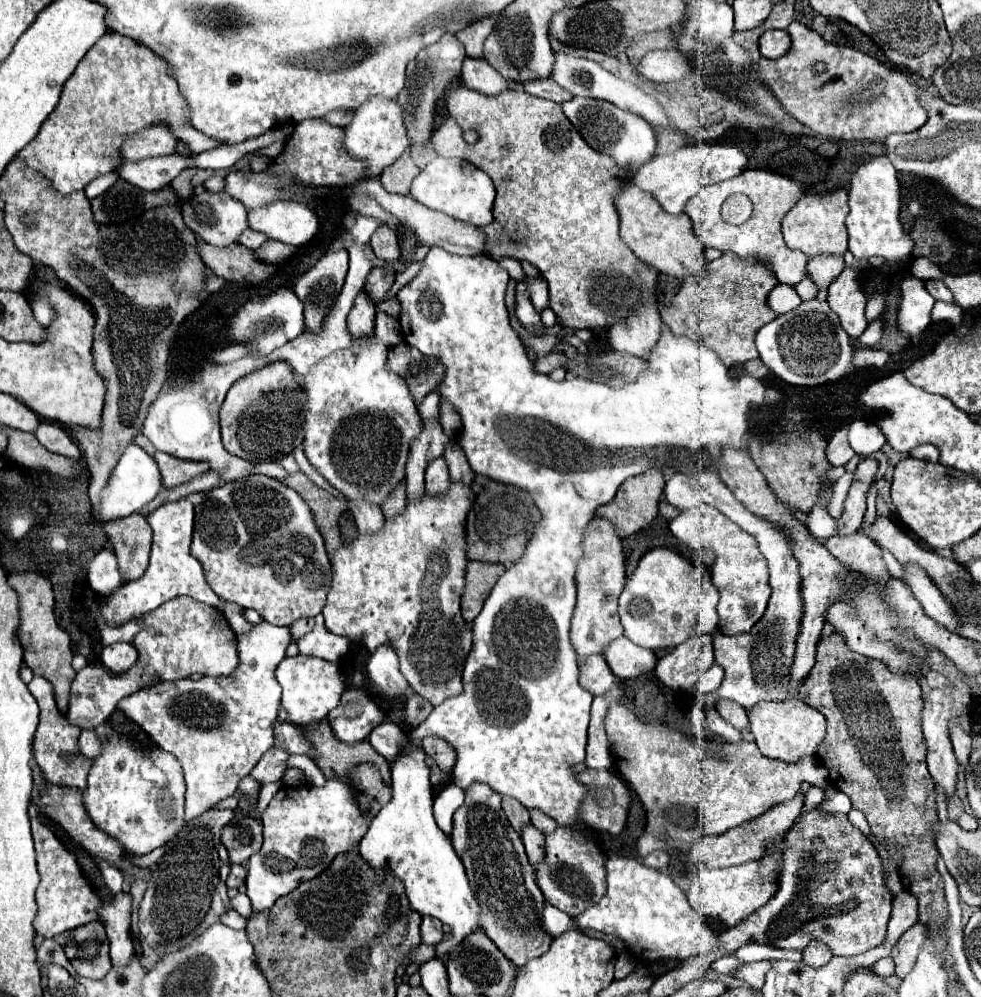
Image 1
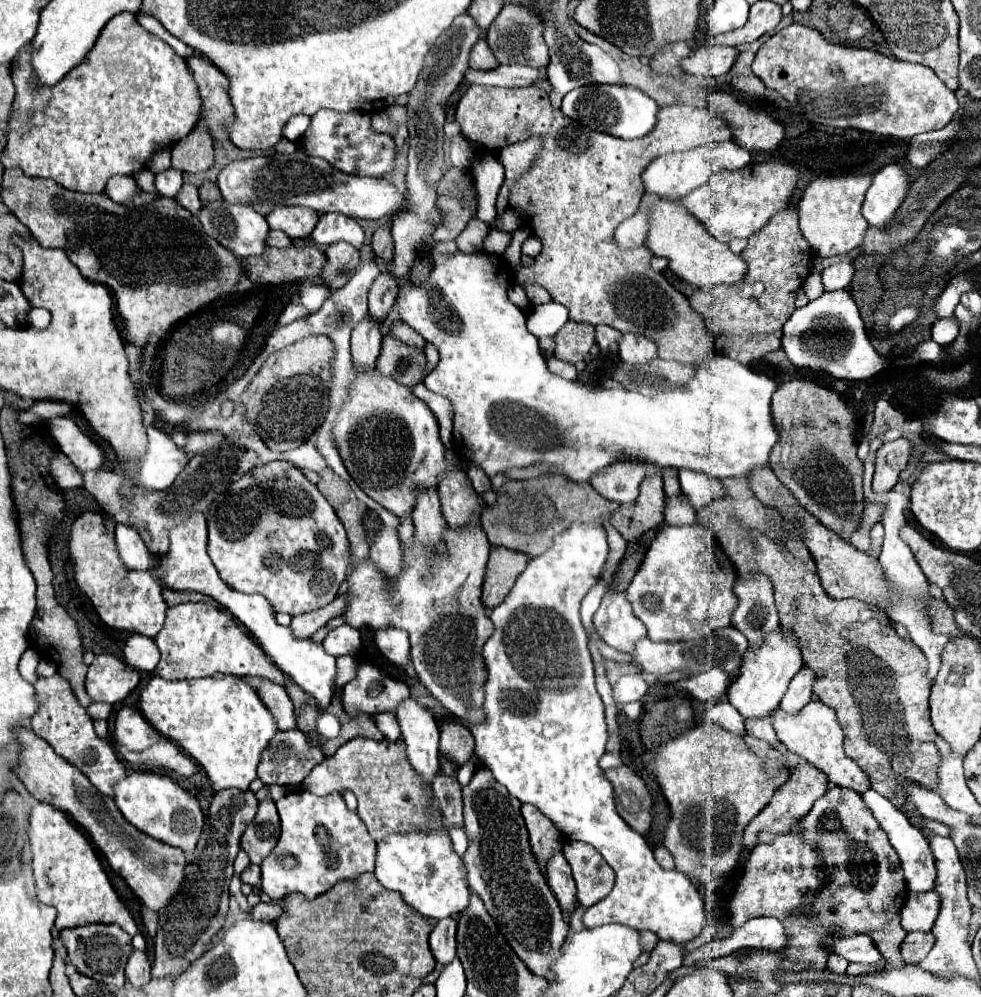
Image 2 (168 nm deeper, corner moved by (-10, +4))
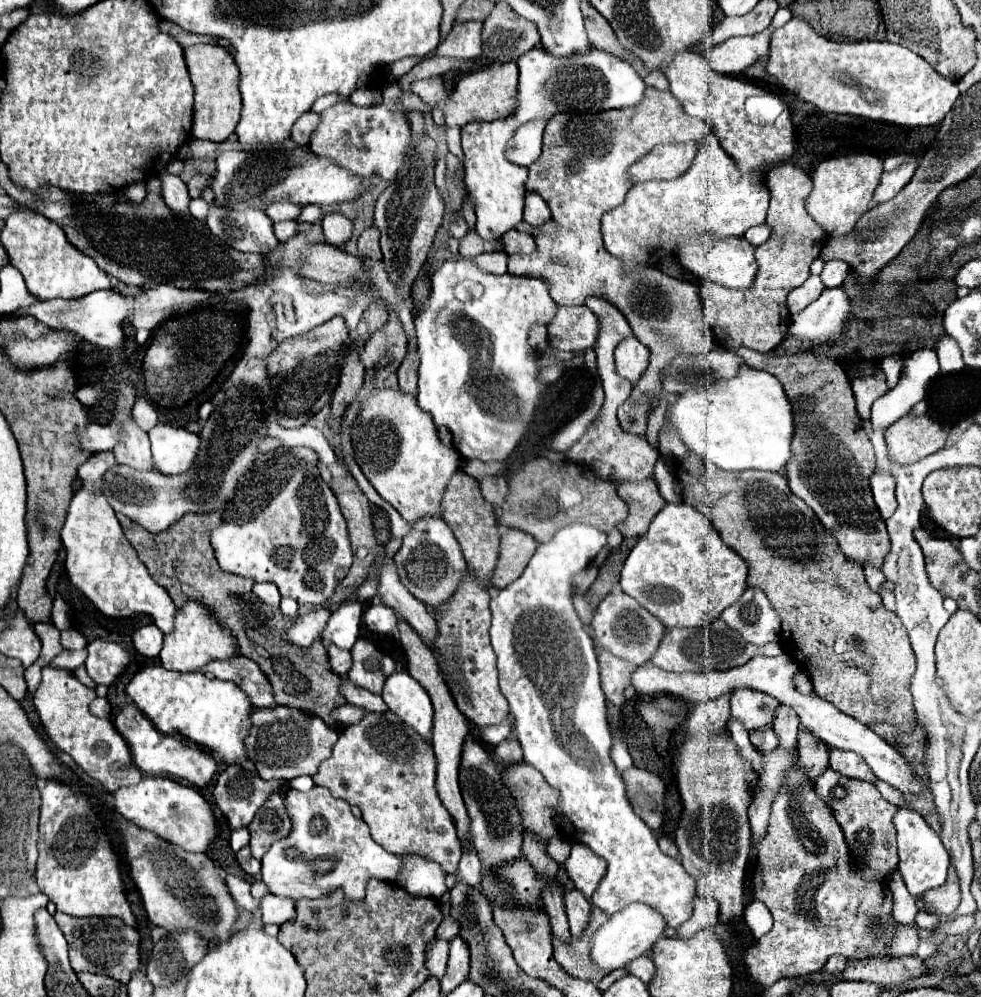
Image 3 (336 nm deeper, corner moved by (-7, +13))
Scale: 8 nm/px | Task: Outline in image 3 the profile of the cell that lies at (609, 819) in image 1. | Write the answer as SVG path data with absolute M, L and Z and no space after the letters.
M628 768L622 772L626 794L636 810L636 814L652 828L658 830L662 826L664 816L664 782L648 770Z

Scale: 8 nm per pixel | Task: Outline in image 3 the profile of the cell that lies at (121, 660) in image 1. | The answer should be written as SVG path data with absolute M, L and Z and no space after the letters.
M148 624L148 626L142 626L140 630L134 632L132 642L134 642L134 648L138 654L148 656L148 658L156 658L162 650L162 638L164 638L164 634L154 624Z

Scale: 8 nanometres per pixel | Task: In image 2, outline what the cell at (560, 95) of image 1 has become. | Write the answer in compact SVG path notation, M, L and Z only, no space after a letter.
M497 65L491 71L469 69L463 81L467 85L495 85L495 87L531 87L535 81L545 79L545 71L529 65Z

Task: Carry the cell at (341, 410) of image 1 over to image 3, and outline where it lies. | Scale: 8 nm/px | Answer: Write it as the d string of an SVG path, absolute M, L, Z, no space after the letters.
M374 388L374 392L366 398L352 428L352 444L356 454L356 464L364 470L368 482L372 482L374 490L390 502L404 520L410 524L422 516L440 514L440 498L450 476L460 468L460 454L456 448L448 448L440 442L432 416L426 410L420 410L416 398L412 394L404 394L394 388Z

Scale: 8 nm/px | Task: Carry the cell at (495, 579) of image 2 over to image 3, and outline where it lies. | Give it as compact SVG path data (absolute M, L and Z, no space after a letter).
M504 530L500 538L500 556L498 564L490 576L490 584L494 588L504 588L514 582L526 568L528 560L532 558L538 542L520 530Z

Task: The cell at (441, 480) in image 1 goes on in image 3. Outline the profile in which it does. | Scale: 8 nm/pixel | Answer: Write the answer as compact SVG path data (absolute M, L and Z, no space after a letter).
M458 470L446 490L444 490L444 498L442 498L442 518L448 522L448 526L452 528L462 554L466 558L466 562L472 566L474 574L480 578L480 582L490 590L490 574L496 566L498 560L498 542L500 542L500 534L498 534L498 524L496 524L496 514L494 514L494 506L488 504L484 500L484 496L480 494L480 486L478 482L468 476L464 470Z

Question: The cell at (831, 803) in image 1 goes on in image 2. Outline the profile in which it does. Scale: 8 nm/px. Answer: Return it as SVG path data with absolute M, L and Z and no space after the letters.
M873 789L867 791L867 795L863 795L863 799L865 799L867 807L871 807L875 819L879 819L881 827L887 831L889 841L891 841L893 849L897 851L897 855L899 855L903 877L905 877L909 893L927 893L927 891L933 891L935 879L937 879L937 867L935 867L935 857L931 853L929 839L925 837L925 833L921 829L913 827L911 821L907 819L907 815L903 811L899 811L887 797L879 795L877 791L873 791Z

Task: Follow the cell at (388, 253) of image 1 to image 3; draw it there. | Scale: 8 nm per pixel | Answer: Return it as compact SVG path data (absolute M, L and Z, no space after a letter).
M374 226L366 228L360 234L360 238L358 238L358 252L362 256L366 256L366 258L376 258L376 260L382 258L382 252L380 252L380 232Z

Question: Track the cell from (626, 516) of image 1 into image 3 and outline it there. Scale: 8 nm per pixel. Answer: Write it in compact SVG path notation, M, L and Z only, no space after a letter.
M646 478L644 482L620 482L618 496L628 504L628 518L618 526L624 536L644 536L652 518L666 504L658 494L654 478Z

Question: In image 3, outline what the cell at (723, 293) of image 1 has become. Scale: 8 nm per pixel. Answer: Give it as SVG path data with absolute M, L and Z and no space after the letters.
M792 164L776 166L766 178L770 190L770 208L766 214L766 224L772 230L770 238L756 246L756 282L748 290L732 290L714 282L704 282L700 288L700 298L704 304L704 320L716 338L716 342L726 350L736 350L746 346L756 352L772 352L784 338L790 326L790 312L786 306L786 296L790 290L802 286L808 280L810 264L818 258L826 234L808 216L804 200L810 194L812 180L802 170Z

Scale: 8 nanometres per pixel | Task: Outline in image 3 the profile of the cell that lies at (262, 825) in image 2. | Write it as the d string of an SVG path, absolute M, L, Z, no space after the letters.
M272 794L268 802L264 802L264 806L256 812L256 818L248 824L248 830L252 856L260 860L272 842L290 832L290 818L286 814L282 794Z

